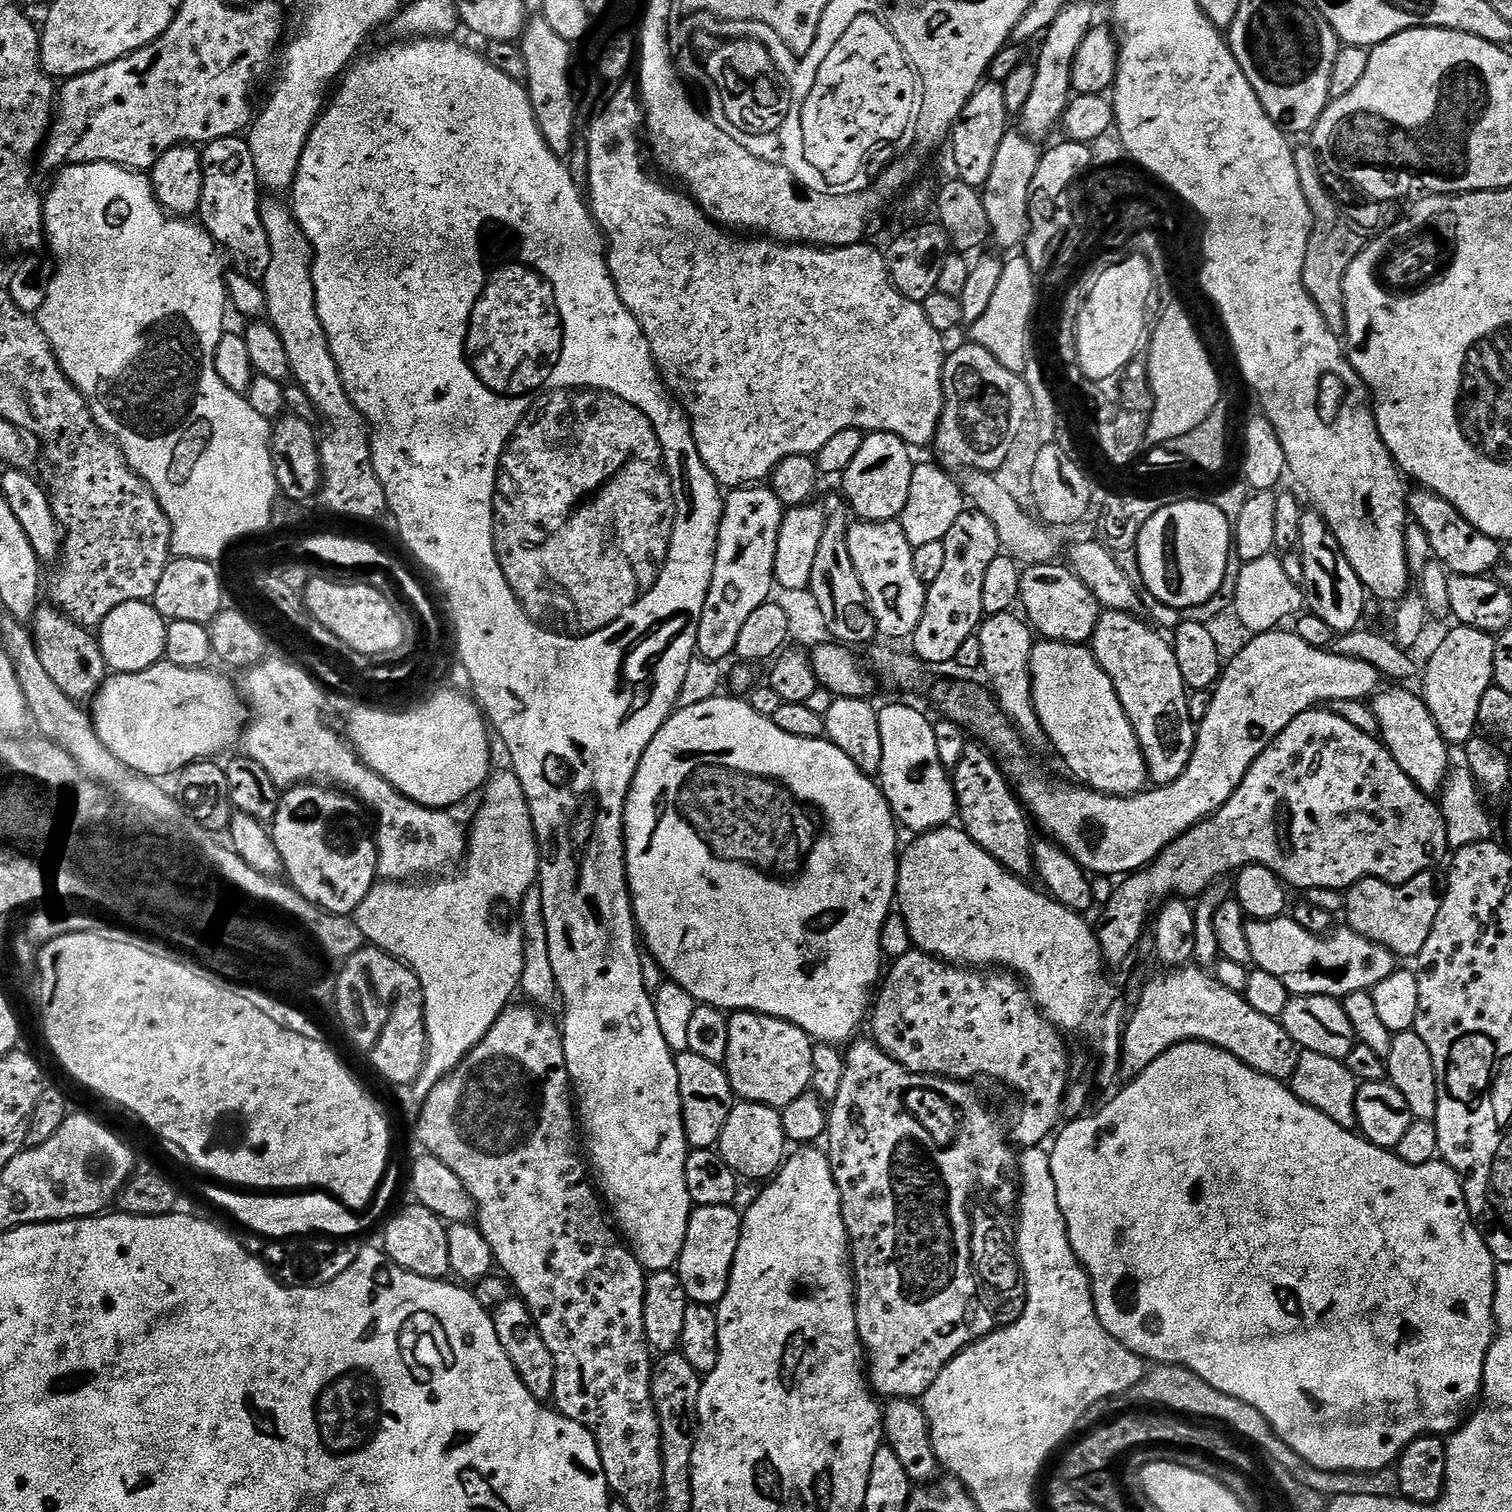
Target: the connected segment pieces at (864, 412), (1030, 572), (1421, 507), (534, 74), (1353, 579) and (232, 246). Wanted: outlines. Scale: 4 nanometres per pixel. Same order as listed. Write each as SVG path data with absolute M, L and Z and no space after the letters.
M624 82L619 85L620 88L608 100L608 105L604 109L599 109L596 121L592 124L592 129L588 132L588 192L586 188L586 200L590 205L590 211L603 235L606 237L606 255L608 257L608 269L612 275L612 281L616 284L618 294L622 298L622 302L626 306L626 310L630 310L630 314L634 314L634 318L638 322L638 326L642 326L642 334L646 338L646 342L652 351L652 361L656 364L656 370L660 374L661 380L664 381L664 387L678 401L681 408L684 409L684 415L688 417L688 423L692 425L692 437L698 446L698 454L702 458L702 462L710 470L710 474L716 479L717 484L728 490L735 490L741 486L756 486L761 482L767 481L771 477L772 472L776 469L777 464L781 464L786 458L791 456L810 456L815 457L817 452L822 450L822 446L826 446L826 442L830 442L830 438L834 438L834 434L838 434L842 430L858 430L865 434L870 432L889 432L898 438L902 438L904 443L909 446L917 446L916 444L931 445L936 439L936 430L940 423L940 415L944 413L944 362L946 359L946 347L944 348L945 337L938 330L934 330L934 326L930 326L930 321L926 319L924 313L924 305L919 300L911 300L906 298L892 285L892 276L888 273L888 262L883 251L880 252L876 248L871 248L868 242L861 242L854 246L842 246L841 248L821 248L811 244L782 244L767 238L752 238L756 240L747 240L747 235L733 234L731 231L725 230L715 220L710 219L698 205L696 201L683 190L675 192L672 188L667 188L660 180L655 180L648 173L648 168L644 165L644 152L646 156L646 148L636 137L636 127L639 129L642 124L642 105L638 99L638 88L635 83L628 84Z
M1060 562L1025 567L1020 578L1018 604L1021 609L1024 607L1023 615L1027 623L1043 639L1057 640L1063 644L1087 645L1096 632L1102 611L1094 594L1082 586L1071 568Z
M1416 488L1407 495L1408 510L1430 542L1433 557L1449 573L1483 576L1491 573L1502 560L1502 548L1497 541L1482 534L1456 507L1427 489Z
M531 17L524 27L519 46L528 67L526 87L539 129L552 152L566 158L572 146L574 122L578 120L576 94L574 96L572 92L574 80L570 78L573 45L560 34L555 34L548 22Z
M1304 510L1301 514L1301 532L1298 557L1305 571L1302 591L1306 608L1311 615L1322 618L1326 626L1330 626L1333 634L1355 632L1361 627L1360 619L1364 616L1364 583L1354 574L1350 562L1342 554L1338 540L1326 526L1326 522L1315 510Z
M235 135L213 140L203 149L202 159L204 181L199 223L225 253L228 251L240 264L248 264L255 258L256 252L267 253L268 239L260 217L262 185L256 177L247 139Z

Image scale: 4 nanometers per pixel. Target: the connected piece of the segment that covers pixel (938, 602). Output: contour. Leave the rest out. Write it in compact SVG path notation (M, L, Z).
M975 510L964 511L958 518L958 522L950 526L950 534L946 534L943 542L946 550L946 563L942 565L942 574L938 574L938 578L934 578L934 582L927 585L926 606L922 610L922 622L918 622L918 626L912 631L910 637L911 651L928 666L931 664L951 665L955 661L962 642L966 642L966 638L977 635L986 616L982 606L982 581L986 579L986 566L990 566L990 562L994 562L994 558L1002 552L1000 539L994 530L994 522L990 522L986 514Z

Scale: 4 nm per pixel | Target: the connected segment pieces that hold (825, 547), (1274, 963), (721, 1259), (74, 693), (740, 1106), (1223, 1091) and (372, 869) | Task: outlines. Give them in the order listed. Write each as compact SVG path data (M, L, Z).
M839 493L832 494L825 501L823 500L822 507L824 509L823 532L821 541L818 542L809 587L820 605L831 639L846 646L866 644L874 638L877 639L878 633L876 620L869 609L865 587L862 586L853 559L850 558L848 542L850 510Z
M1291 915L1273 920L1249 919L1246 939L1252 964L1278 978L1292 996L1335 996L1345 998L1355 992L1367 992L1398 968L1397 957L1381 944L1373 944L1347 926L1331 934L1317 934L1298 926Z
M733 1205L695 1207L688 1217L686 1241L676 1267L690 1302L706 1306L719 1305L728 1289L734 1254L741 1240L743 1217Z
M47 607L37 608L30 621L34 646L38 648L38 658L41 659L46 674L50 674L50 679L56 683L58 690L62 690L62 694L77 702L87 701L106 679L106 665L100 641L89 629L75 624L59 608Z
M733 1103L730 1118L726 1118L726 1126L722 1126L718 1151L720 1157L735 1170L737 1177L744 1179L745 1176L748 1180L759 1182L771 1181L783 1166L789 1148L790 1141L777 1109L765 1104Z
M1199 1042L1176 1044L1168 1048L1166 1054L1150 1062L1150 1066L1146 1066L1146 1070L1138 1073L1136 1079L1127 1081L1123 1086L1125 1088L1105 1108L1098 1109L1093 1116L1085 1114L1079 1118L1069 1119L1068 1125L1065 1123L1059 1129L1055 1137L1056 1145L1051 1145L1050 1148L1050 1170L1058 1186L1058 1206L1064 1215L1070 1246L1092 1282L1092 1301L1096 1304L1096 1313L1102 1326L1106 1326L1111 1336L1145 1361L1153 1360L1151 1362L1153 1365L1189 1368L1191 1372L1198 1374L1198 1378L1210 1382L1214 1390L1222 1390L1222 1394L1230 1394L1230 1398L1238 1398L1254 1406L1254 1410L1258 1410L1258 1414L1266 1418L1266 1422L1276 1431L1280 1440L1286 1442L1290 1450L1297 1452L1300 1459L1310 1468L1321 1468L1327 1472L1377 1472L1383 1468L1393 1467L1406 1450L1406 1446L1410 1446L1410 1442L1414 1442L1419 1436L1444 1438L1455 1432L1468 1419L1474 1405L1480 1399L1484 1386L1486 1354L1490 1350L1492 1339L1497 1334L1494 1294L1498 1267L1498 1261L1490 1254L1482 1234L1472 1222L1472 1215L1468 1212L1468 1203L1464 1197L1464 1185L1455 1170L1443 1162L1422 1166L1402 1162L1402 1158L1396 1155L1395 1151L1379 1148L1364 1136L1338 1126L1338 1122L1326 1118L1326 1114L1314 1110L1309 1104L1304 1104L1293 1094L1287 1083L1246 1066L1241 1060L1234 1058L1234 1054L1215 1048L1213 1044Z
M315 782L295 785L280 797L276 816L270 821L271 838L277 844L284 872L292 887L300 891L302 898L306 898L311 904L317 904L323 912L352 916L356 907L377 883L376 838L369 821L368 824L364 821L364 816L366 817L365 809L355 796Z

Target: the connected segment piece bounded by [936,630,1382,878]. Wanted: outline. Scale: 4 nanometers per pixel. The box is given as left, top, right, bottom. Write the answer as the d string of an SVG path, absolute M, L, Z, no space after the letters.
M1273 630L1253 635L1249 639L1252 641L1229 664L1227 661L1211 693L1209 710L1206 711L1204 720L1198 724L1196 745L1186 770L1182 770L1174 783L1152 786L1135 796L1107 796L1105 792L1094 792L1087 786L1067 788L1064 784L1040 780L1039 774L1032 772L1031 766L1023 760L1026 745L1019 732L1009 724L1007 716L1000 711L1000 705L990 695L987 687L979 688L976 684L940 684L936 688L936 704L954 723L965 724L976 735L973 737L987 745L997 761L1006 766L1007 775L1014 781L1014 791L1021 805L1027 809L1035 823L1036 820L1040 823L1040 828L1044 831L1041 833L1045 837L1051 838L1068 852L1074 862L1081 864L1085 873L1093 877L1120 878L1147 868L1161 850L1170 846L1170 842L1215 814L1227 802L1230 794L1238 790L1242 778L1246 778L1250 766L1262 755L1266 746L1270 746L1270 742L1274 742L1274 738L1278 738L1278 734L1282 734L1282 730L1286 730L1286 726L1290 726L1290 722L1294 722L1298 714L1312 711L1324 702L1320 700L1367 701L1376 695L1382 677L1378 670L1374 670L1374 666L1370 666L1370 662L1358 662L1358 658L1346 658L1328 648L1315 648L1310 646L1310 642L1302 642L1295 631L1284 631Z

